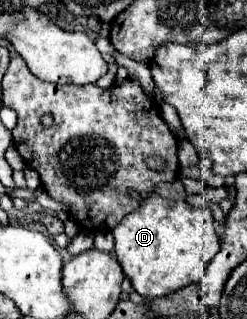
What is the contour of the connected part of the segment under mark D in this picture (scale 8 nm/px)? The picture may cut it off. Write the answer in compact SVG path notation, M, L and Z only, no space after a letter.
M152 194L150 198L146 198L142 202L142 206L136 212L124 216L124 220L112 230L112 234L116 240L114 254L116 254L118 262L122 264L124 274L130 278L132 288L140 296L150 298L150 300L176 292L188 284L200 282L200 278L206 272L206 266L220 250L220 240L214 232L214 218L212 218L210 208L196 208L182 200L162 198L160 194Z

